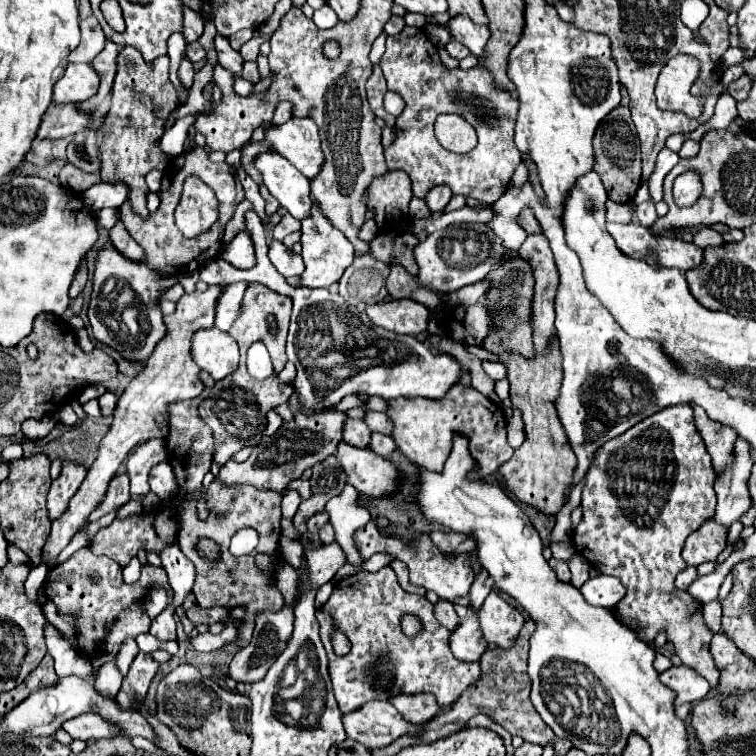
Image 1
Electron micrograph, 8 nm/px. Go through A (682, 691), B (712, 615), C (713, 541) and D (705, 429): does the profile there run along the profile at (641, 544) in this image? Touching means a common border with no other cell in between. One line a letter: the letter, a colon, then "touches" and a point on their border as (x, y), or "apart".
A: touches (698, 673)
B: touches (706, 625)
C: touches (687, 537)
D: touches (702, 440)

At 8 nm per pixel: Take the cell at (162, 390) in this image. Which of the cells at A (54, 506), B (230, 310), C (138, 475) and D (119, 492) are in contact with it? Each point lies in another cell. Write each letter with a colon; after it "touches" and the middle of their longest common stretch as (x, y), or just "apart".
A: touches (70, 498)
B: touches (216, 305)
C: touches (147, 440)
D: touches (101, 499)

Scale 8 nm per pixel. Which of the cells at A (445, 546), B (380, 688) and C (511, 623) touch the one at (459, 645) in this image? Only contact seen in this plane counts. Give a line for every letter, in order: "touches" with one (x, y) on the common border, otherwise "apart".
A: apart
B: touches (457, 657)
C: touches (480, 629)

